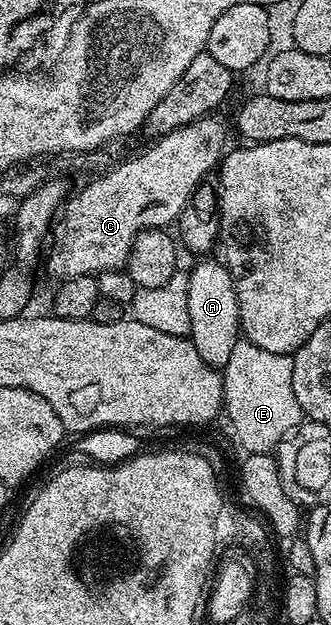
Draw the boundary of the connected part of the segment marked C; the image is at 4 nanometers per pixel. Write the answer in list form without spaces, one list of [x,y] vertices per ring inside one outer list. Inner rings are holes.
[[[215,114],[206,115],[203,119],[194,121],[190,125],[174,129],[169,133],[169,135],[159,136],[159,138],[153,142],[156,144],[154,144],[153,147],[146,148],[145,151],[137,157],[137,159],[128,159],[125,161],[125,163],[118,164],[116,168],[113,166],[111,169],[105,170],[103,174],[101,174],[105,174],[101,177],[101,179],[90,180],[89,183],[77,193],[77,195],[76,192],[69,194],[50,232],[50,247],[52,243],[52,249],[49,251],[49,253],[47,250],[46,253],[46,263],[48,259],[48,271],[53,275],[54,278],[56,278],[56,281],[63,281],[65,279],[69,279],[70,277],[78,277],[79,275],[98,276],[103,271],[114,271],[123,268],[128,262],[128,254],[130,254],[132,251],[132,247],[136,244],[136,239],[141,233],[144,231],[149,231],[150,229],[154,229],[155,227],[159,227],[161,229],[171,228],[171,223],[173,226],[173,224],[179,220],[181,213],[184,212],[184,206],[190,200],[192,200],[192,195],[196,192],[197,187],[201,186],[201,184],[207,180],[204,178],[206,178],[211,171],[213,174],[213,172],[217,170],[218,164],[222,156],[225,154],[226,148],[229,146],[229,144],[227,145],[228,131],[226,128],[224,128],[223,121],[216,118],[217,116]]]

